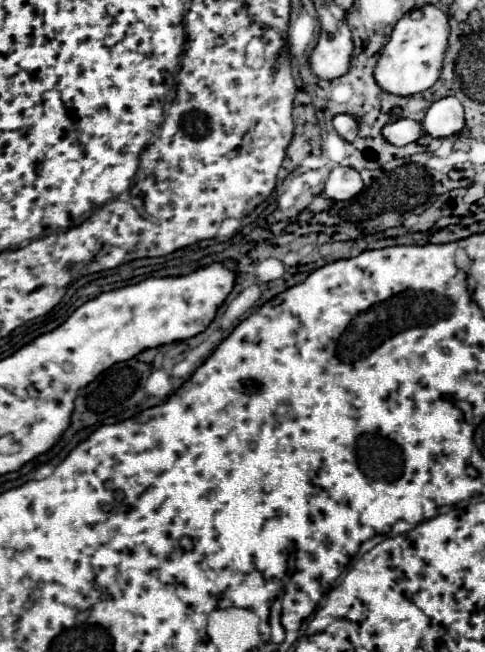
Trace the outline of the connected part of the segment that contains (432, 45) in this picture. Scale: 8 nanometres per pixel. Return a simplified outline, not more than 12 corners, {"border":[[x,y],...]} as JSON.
{"border":[[436,5],[396,23],[374,69],[386,93],[432,87],[450,31]]}

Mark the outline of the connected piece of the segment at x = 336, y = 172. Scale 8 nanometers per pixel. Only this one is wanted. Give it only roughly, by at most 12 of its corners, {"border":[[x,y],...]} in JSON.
{"border":[[336,167],[324,195],[348,201],[358,195],[362,179],[352,167]]}

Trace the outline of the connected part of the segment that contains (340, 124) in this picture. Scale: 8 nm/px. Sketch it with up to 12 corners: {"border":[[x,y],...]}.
{"border":[[338,113],[332,127],[346,141],[354,141],[360,131],[360,117]]}

